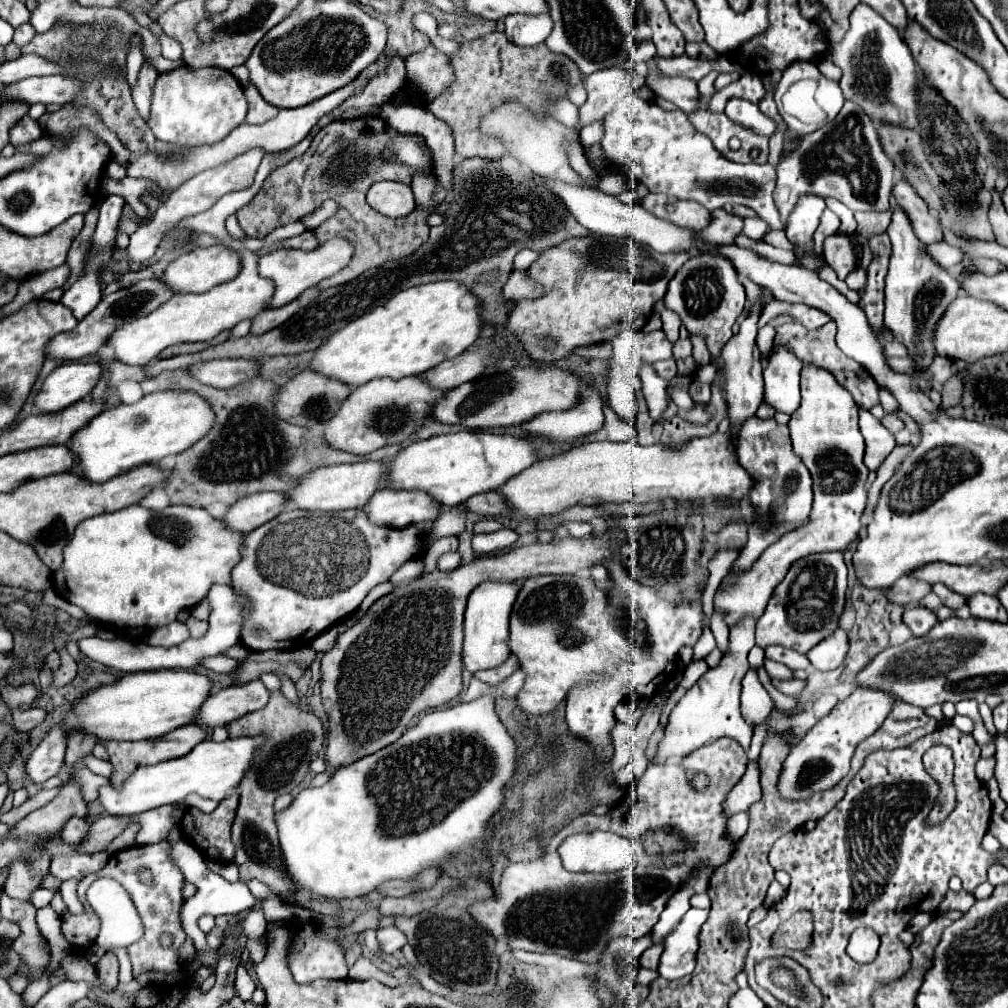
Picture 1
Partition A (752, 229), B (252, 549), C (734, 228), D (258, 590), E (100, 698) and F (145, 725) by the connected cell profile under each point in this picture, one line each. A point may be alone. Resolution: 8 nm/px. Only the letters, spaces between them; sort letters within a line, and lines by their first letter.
A
B D
C
E F

